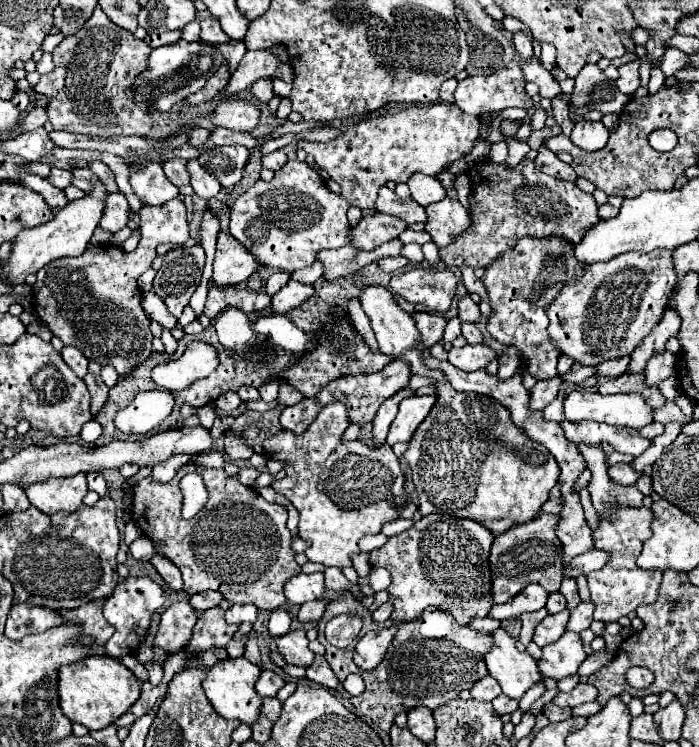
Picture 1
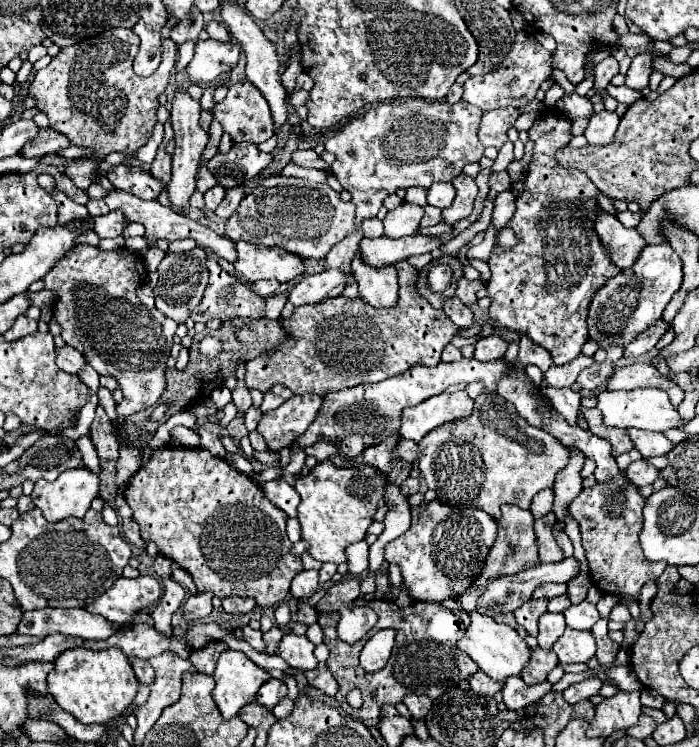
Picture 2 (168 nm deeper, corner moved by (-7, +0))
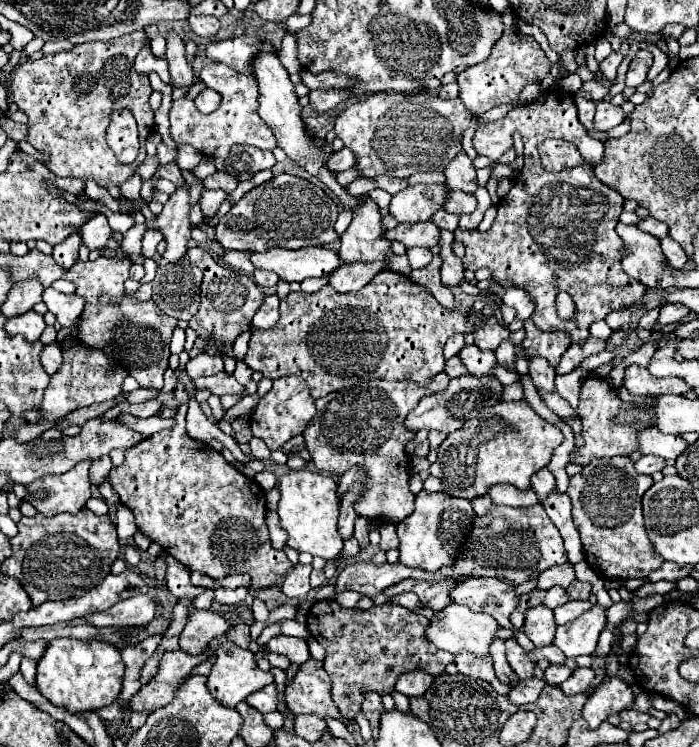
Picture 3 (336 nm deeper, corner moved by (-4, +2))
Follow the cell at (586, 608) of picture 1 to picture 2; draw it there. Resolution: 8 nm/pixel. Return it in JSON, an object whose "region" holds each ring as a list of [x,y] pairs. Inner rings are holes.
{"region":[[[584,600],[576,606],[570,606],[564,612],[564,616],[566,616],[566,624],[570,628],[576,628],[576,630],[590,630],[600,620],[596,606],[590,604],[588,600]]]}

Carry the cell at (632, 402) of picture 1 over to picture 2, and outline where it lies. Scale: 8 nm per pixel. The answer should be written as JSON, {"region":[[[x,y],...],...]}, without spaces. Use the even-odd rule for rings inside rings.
{"region":[[[636,388],[636,390],[618,390],[618,392],[600,392],[596,394],[596,408],[602,412],[602,418],[608,426],[614,428],[640,428],[640,430],[654,430],[664,432],[668,428],[678,426],[678,412],[670,404],[668,394],[660,392],[658,388]]]}

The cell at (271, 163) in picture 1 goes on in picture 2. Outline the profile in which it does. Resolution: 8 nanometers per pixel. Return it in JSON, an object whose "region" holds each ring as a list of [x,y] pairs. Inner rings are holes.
{"region":[[[296,150],[292,154],[292,164],[298,164],[298,166],[304,166],[304,168],[318,168],[318,170],[326,170],[330,168],[326,162],[322,162],[318,158],[318,154],[314,150]]]}

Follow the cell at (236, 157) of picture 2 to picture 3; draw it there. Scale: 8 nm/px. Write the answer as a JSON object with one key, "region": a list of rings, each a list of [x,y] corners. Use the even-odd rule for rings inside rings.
{"region":[[[235,144],[231,146],[231,152],[225,160],[225,168],[231,176],[237,176],[239,180],[251,180],[253,174],[259,170],[269,170],[273,168],[275,158],[271,152],[259,150],[255,146],[243,146]]]}

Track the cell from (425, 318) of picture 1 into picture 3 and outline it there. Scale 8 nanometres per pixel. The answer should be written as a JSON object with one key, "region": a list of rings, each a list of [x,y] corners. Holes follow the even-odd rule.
{"region":[[[383,270],[359,292],[341,294],[335,292],[331,286],[323,286],[319,292],[313,294],[305,294],[301,290],[289,292],[281,300],[279,320],[273,328],[251,328],[249,350],[243,362],[251,370],[259,370],[265,378],[271,380],[291,374],[301,376],[303,380],[307,380],[313,398],[323,398],[345,386],[369,382],[375,378],[411,380],[417,386],[427,386],[435,374],[443,372],[443,346],[447,338],[457,332],[471,332],[471,324],[463,314],[443,308],[435,298],[431,298],[431,294],[423,286],[413,284],[407,276]]]}

